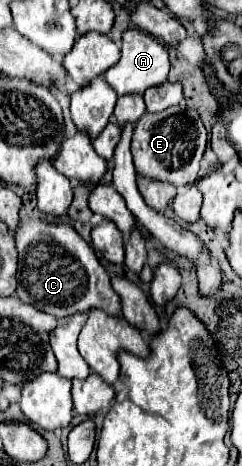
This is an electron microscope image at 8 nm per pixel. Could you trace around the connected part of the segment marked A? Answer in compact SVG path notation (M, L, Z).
M128 29L122 35L122 55L120 55L118 63L112 65L104 73L104 79L112 85L112 89L118 95L126 95L126 93L140 93L142 95L148 87L162 85L168 77L168 69L170 69L168 47L152 35L146 35L138 29Z

